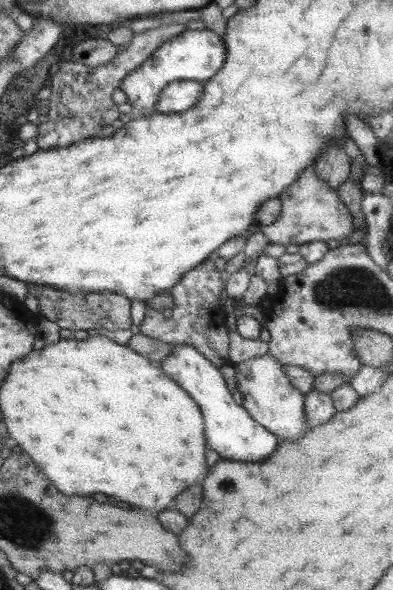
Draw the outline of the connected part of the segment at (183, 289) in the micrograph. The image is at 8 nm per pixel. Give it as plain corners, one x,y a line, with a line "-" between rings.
206,260
197,268
192,268
173,288
166,291
174,298
171,316
166,317
160,310
146,308
140,333
172,345
178,342
192,344
218,367
233,366
230,361
230,331
226,327
226,313
220,305
220,293
225,290
226,276
226,273
218,271
214,260

